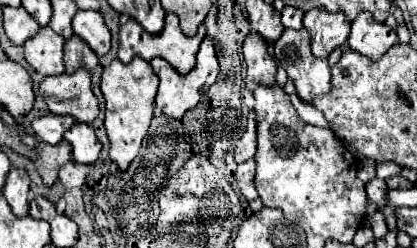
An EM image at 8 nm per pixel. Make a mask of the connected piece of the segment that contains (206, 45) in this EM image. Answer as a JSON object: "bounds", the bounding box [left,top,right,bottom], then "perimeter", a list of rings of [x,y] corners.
{"bounds":[151,38,219,118],"perimeter":[[[205,38],[199,46],[199,52],[197,52],[197,64],[195,68],[187,74],[187,76],[181,76],[181,74],[175,74],[175,70],[171,68],[169,62],[165,62],[163,58],[153,58],[151,60],[151,66],[153,70],[157,72],[159,76],[159,90],[157,90],[157,98],[155,98],[155,104],[157,108],[169,116],[169,118],[181,118],[187,110],[195,108],[203,96],[203,92],[215,82],[217,78],[217,72],[219,72],[219,62],[217,62],[217,56],[215,56],[215,48],[211,44],[209,38]]]}

